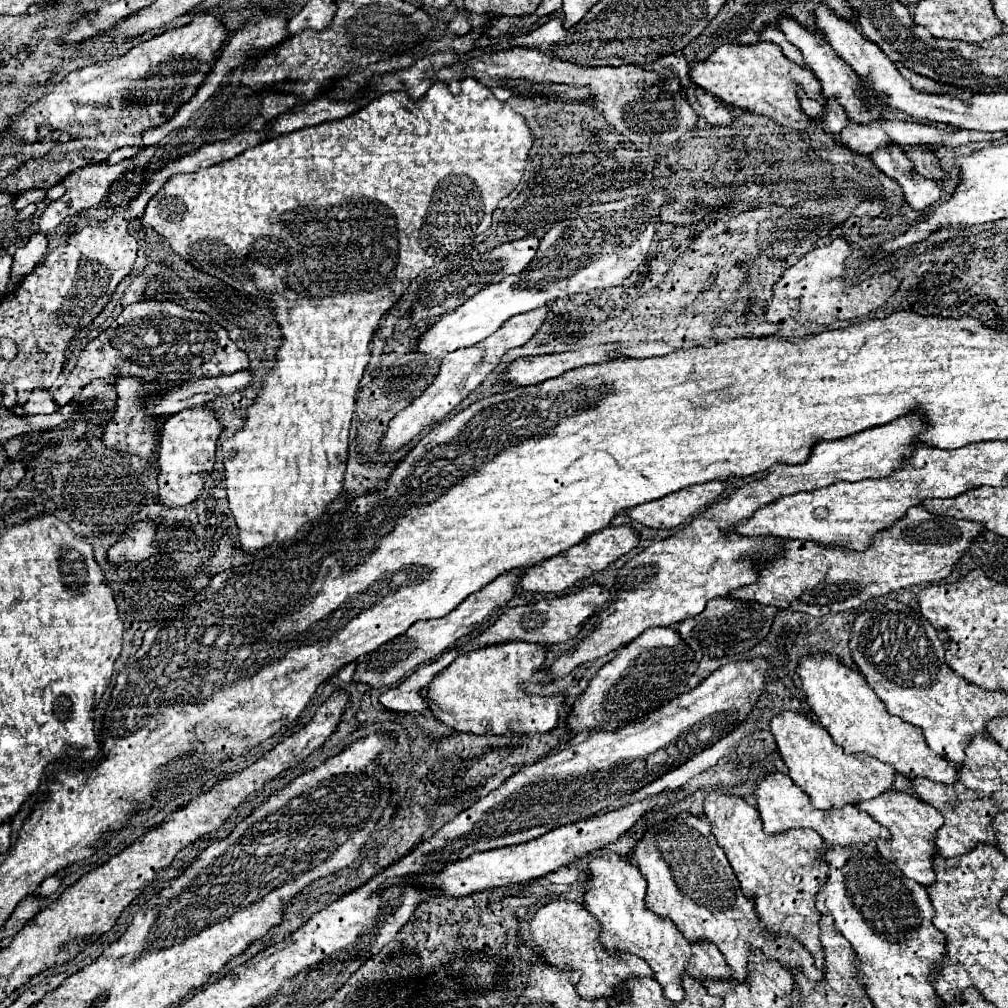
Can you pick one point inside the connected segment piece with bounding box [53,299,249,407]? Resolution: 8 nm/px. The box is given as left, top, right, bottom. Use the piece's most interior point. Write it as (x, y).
(150, 339)

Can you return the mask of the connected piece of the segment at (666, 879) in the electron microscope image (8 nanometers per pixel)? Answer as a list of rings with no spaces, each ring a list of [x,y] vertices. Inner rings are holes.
[[[683,811],[649,827],[643,839],[637,841],[631,859],[647,879],[647,907],[659,917],[671,919],[689,943],[713,943],[725,955],[737,981],[747,981],[751,949],[759,949],[765,957],[779,961],[787,971],[801,971],[813,983],[823,979],[825,973],[813,967],[813,957],[803,945],[789,937],[775,941],[767,933],[765,925],[755,915],[753,901],[743,895],[739,881],[705,819]]]

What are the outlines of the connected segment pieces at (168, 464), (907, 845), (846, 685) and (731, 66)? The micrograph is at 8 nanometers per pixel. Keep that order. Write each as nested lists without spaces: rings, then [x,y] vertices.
[[[209,407],[185,409],[169,415],[159,439],[159,503],[165,507],[181,507],[197,501],[201,497],[203,483],[213,471],[215,443],[223,433],[223,425],[215,417],[217,413]]]
[[[895,789],[883,793],[883,797],[863,801],[863,805],[857,805],[857,807],[867,811],[877,823],[887,827],[891,833],[891,841],[887,841],[887,845],[877,845],[879,853],[883,857],[887,857],[887,861],[895,863],[905,877],[917,881],[923,887],[933,885],[935,883],[933,859],[937,853],[935,835],[937,835],[937,829],[943,825],[943,815],[935,807],[931,807],[907,793],[899,793]]]
[[[817,655],[805,657],[797,673],[803,681],[803,691],[819,723],[829,731],[833,741],[845,749],[847,755],[875,757],[891,765],[909,781],[917,777],[939,781],[945,785],[953,785],[959,781],[957,767],[949,761],[943,761],[937,753],[931,753],[919,727],[905,723],[901,717],[893,717],[859,671],[843,667],[837,657]]]
[[[759,41],[753,45],[723,43],[705,61],[691,63],[689,79],[707,93],[723,99],[727,105],[735,105],[757,115],[767,115],[769,119],[795,131],[813,125],[813,121],[801,111],[795,85],[801,85],[809,97],[821,97],[819,81],[815,81],[813,73],[809,73],[807,67],[789,61],[781,47],[771,41]]]

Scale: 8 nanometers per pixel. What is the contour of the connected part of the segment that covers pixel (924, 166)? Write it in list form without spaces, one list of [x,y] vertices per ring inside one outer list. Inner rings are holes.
[[[907,147],[905,155],[911,157],[913,161],[913,169],[919,171],[921,177],[927,179],[935,179],[935,181],[943,181],[947,179],[949,173],[945,173],[939,165],[939,159],[933,151],[933,147]]]

